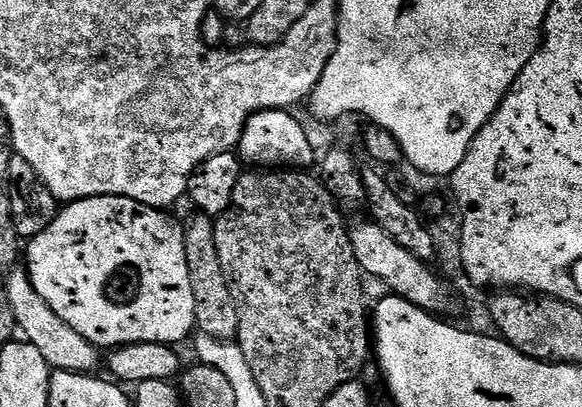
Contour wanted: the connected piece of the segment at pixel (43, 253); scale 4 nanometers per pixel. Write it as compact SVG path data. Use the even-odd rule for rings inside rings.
M93 196L83 200L67 203L55 216L54 221L40 234L36 234L27 244L25 271L30 273L30 281L44 298L46 305L62 319L76 334L80 334L88 342L92 342L99 350L125 348L127 344L169 344L178 346L181 340L191 339L190 331L195 331L196 300L192 294L192 283L188 272L187 255L185 253L186 229L178 225L170 217L169 211L153 208L147 204L136 202L127 196Z

